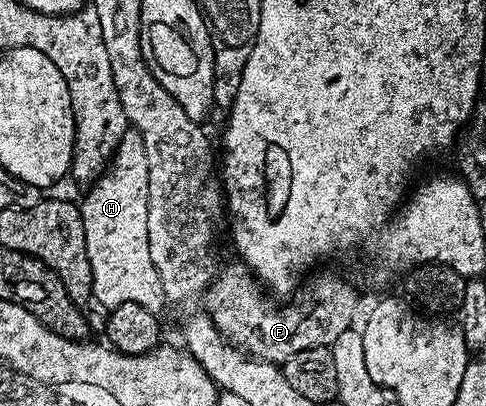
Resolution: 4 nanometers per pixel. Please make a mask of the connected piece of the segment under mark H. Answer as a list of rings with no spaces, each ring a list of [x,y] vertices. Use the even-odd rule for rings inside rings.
[[[126,131],[123,141],[113,154],[113,161],[105,171],[88,188],[85,200],[80,200],[83,217],[83,233],[87,241],[87,261],[91,261],[91,277],[93,278],[93,297],[107,308],[112,309],[124,303],[143,305],[143,309],[154,313],[166,306],[163,285],[159,273],[151,261],[151,245],[147,235],[147,201],[149,197],[149,178],[147,177],[147,153],[143,149],[143,141],[136,131]]]

